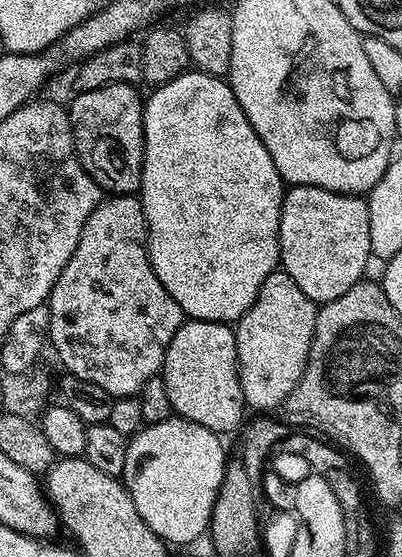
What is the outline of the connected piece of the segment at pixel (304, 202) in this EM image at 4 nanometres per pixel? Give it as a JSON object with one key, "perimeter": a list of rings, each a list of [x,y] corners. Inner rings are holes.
{"perimeter":[[[301,185],[286,188],[281,217],[279,218],[279,262],[282,270],[297,281],[297,289],[305,293],[316,305],[337,301],[341,293],[353,289],[364,278],[363,270],[367,262],[372,262],[371,242],[369,241],[369,209],[366,198],[358,195],[342,195],[329,189]]]}

